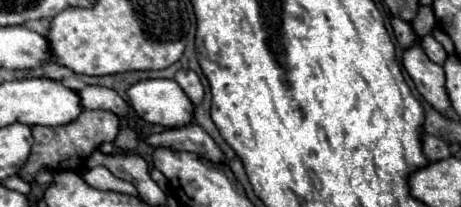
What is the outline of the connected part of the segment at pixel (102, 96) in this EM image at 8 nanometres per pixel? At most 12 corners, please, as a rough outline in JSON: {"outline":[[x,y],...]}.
{"outline":[[86,86],[82,108],[112,110],[126,116],[128,104],[110,88]]}

